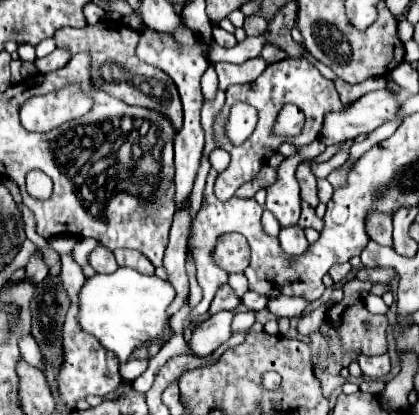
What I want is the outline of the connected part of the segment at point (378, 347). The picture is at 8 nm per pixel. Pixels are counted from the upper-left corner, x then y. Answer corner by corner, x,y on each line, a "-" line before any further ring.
357,278
346,282
342,287
344,298
327,311
328,321
331,320
329,321
330,325
340,334
344,346
348,346
352,350
360,350
366,356
374,356
374,354
384,354
386,352
386,326
389,325
386,316
370,314
366,310
366,306
364,306
361,292
371,290
372,285
373,283
369,281
360,281

